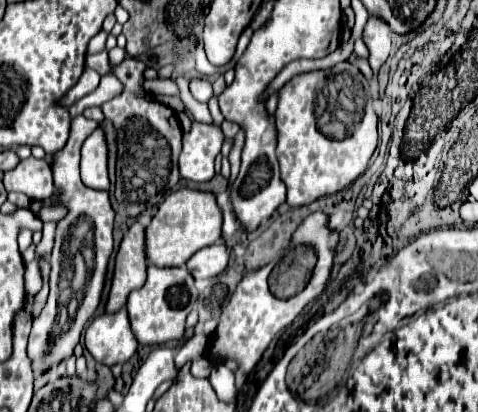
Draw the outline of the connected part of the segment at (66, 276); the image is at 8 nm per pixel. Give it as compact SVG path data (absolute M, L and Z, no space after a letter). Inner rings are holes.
M83 115L73 117L67 145L53 155L55 157L51 167L53 181L55 187L61 189L61 195L53 199L61 201L69 209L69 213L57 225L55 247L51 255L51 275L49 275L51 293L41 315L33 321L31 335L27 341L27 357L31 359L33 373L39 375L51 371L63 359L69 359L73 355L73 349L81 339L81 331L85 323L93 317L101 301L105 271L113 251L111 231L113 231L115 211L111 209L109 193L89 189L79 179L79 149L81 143L91 135L91 131L97 125L99 125L97 121L91 121ZM75 269L77 269L77 279L75 279Z

